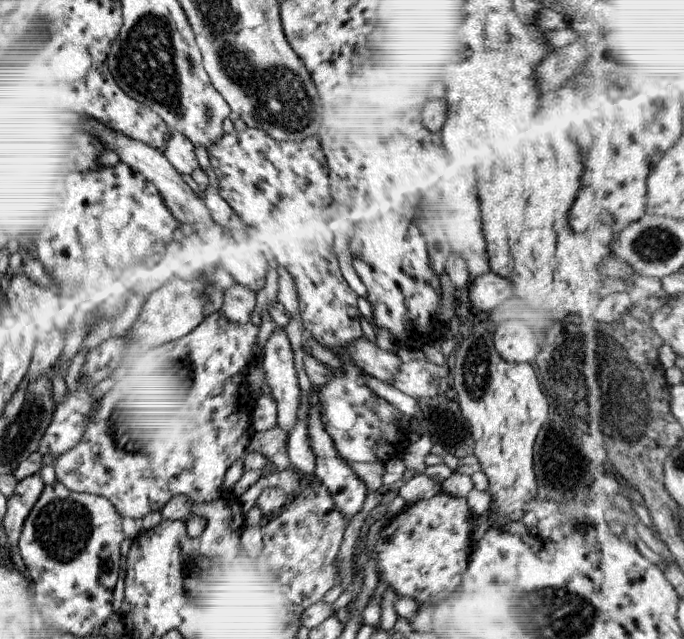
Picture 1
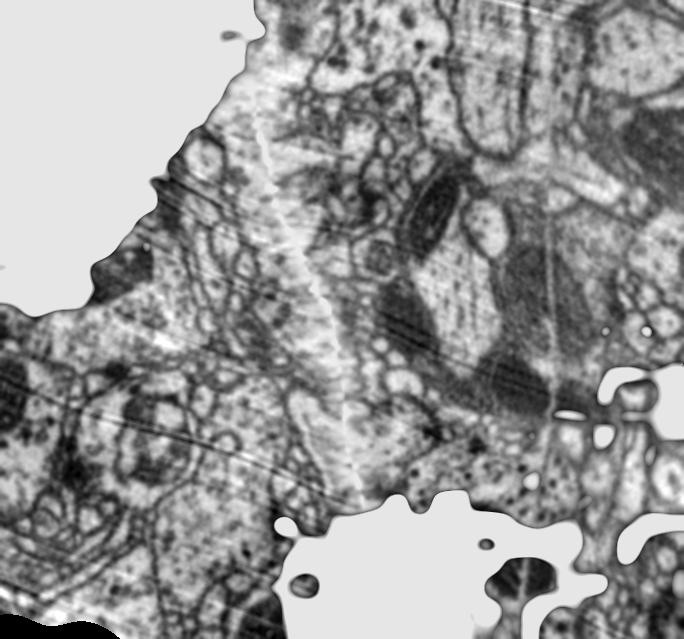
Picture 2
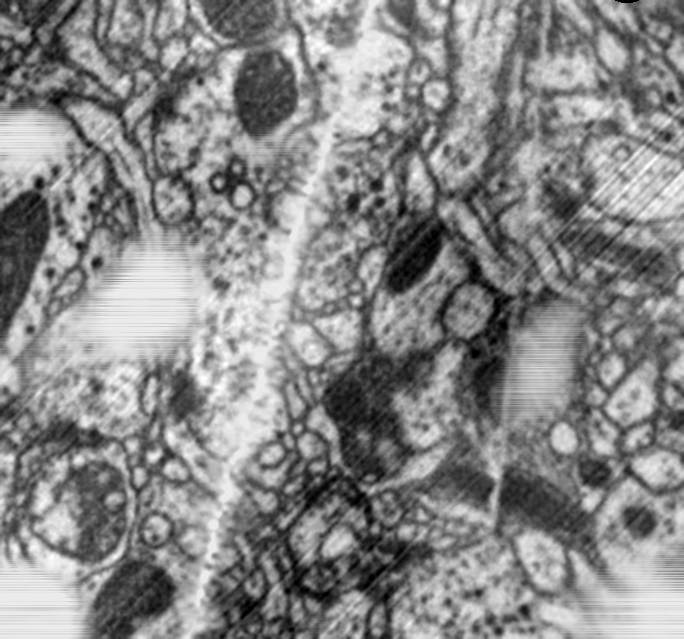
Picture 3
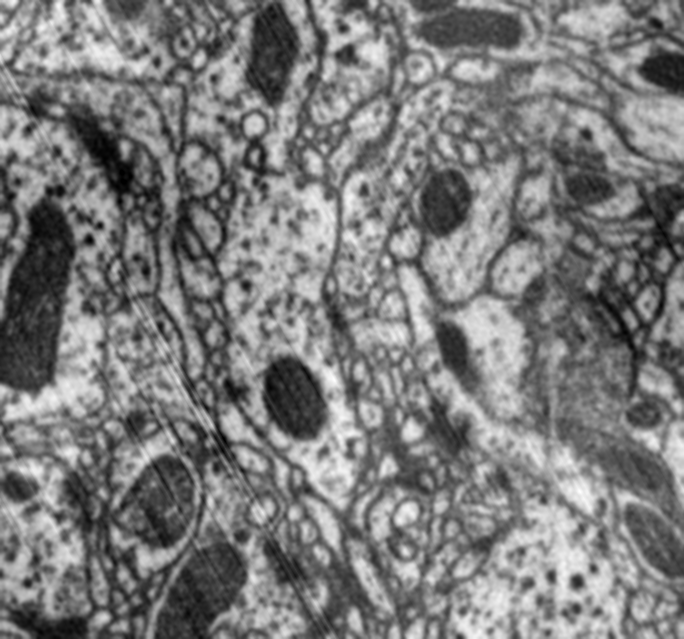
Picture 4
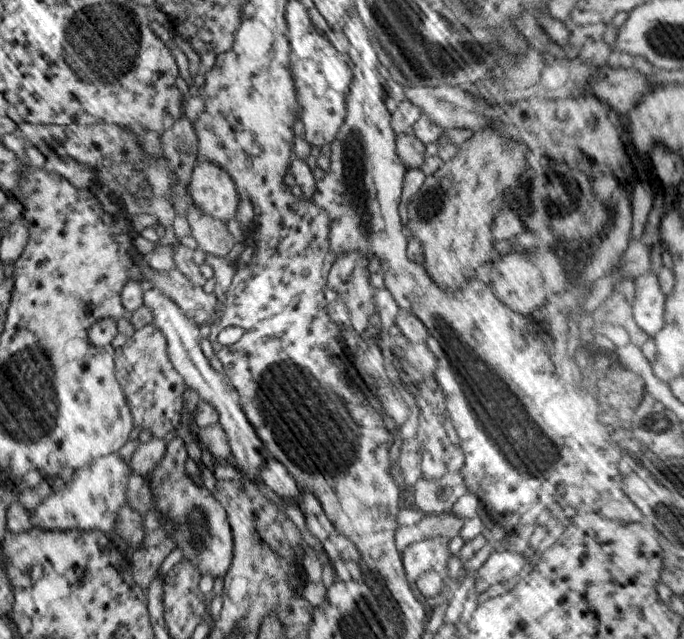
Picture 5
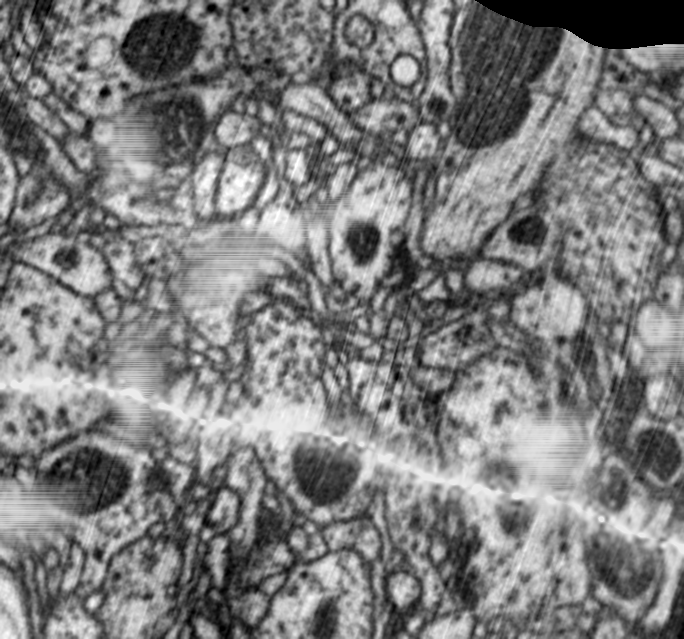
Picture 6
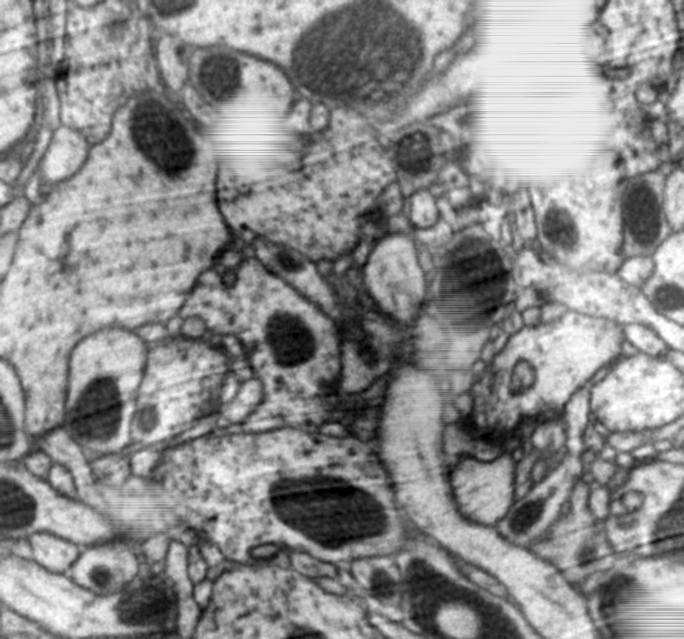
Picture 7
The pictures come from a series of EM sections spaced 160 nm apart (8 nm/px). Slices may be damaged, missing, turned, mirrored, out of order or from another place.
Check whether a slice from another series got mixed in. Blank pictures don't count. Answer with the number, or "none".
7

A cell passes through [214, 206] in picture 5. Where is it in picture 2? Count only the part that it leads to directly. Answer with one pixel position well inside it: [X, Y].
[202, 161]

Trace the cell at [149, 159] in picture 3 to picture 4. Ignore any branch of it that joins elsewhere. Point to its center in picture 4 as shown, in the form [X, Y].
[170, 98]

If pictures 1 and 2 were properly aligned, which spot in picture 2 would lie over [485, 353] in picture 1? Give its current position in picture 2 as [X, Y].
[439, 235]

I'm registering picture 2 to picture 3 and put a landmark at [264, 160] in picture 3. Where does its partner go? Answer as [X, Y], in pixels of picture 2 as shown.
[293, 88]

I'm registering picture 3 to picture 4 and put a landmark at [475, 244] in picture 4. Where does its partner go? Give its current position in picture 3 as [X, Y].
[444, 276]

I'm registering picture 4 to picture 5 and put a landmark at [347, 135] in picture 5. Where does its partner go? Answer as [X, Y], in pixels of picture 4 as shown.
[356, 102]

